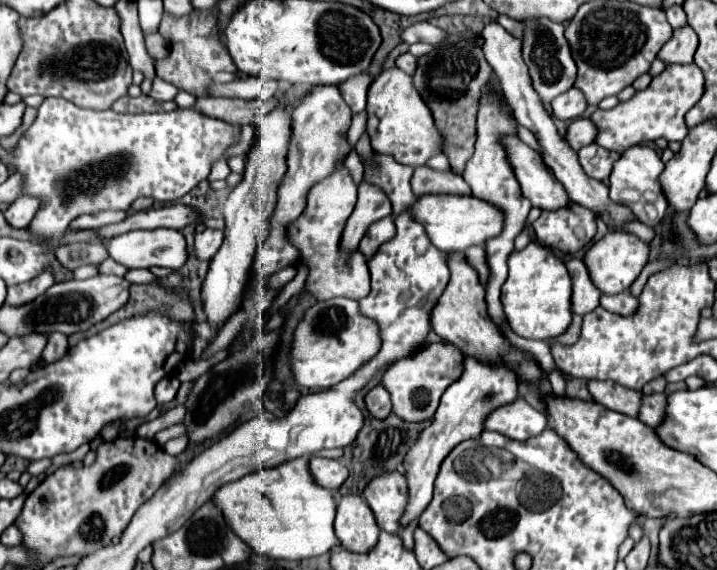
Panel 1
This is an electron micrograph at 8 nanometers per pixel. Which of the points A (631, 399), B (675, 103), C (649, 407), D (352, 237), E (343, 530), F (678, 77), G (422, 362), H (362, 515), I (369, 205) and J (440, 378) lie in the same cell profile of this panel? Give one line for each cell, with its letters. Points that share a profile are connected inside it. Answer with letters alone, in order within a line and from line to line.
A
B F
C
D I
E H
G J

